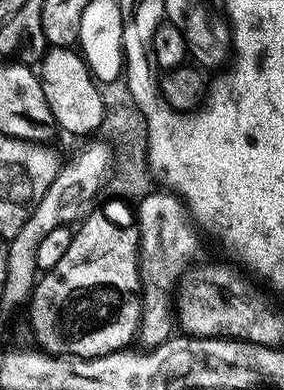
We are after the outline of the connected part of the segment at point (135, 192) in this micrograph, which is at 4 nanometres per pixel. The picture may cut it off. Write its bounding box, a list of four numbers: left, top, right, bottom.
[98,77,154,203]

